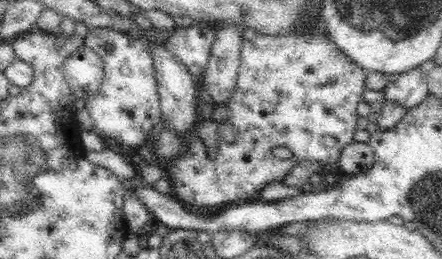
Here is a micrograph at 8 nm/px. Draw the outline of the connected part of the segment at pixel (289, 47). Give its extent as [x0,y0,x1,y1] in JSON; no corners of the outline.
[165,25,367,213]

